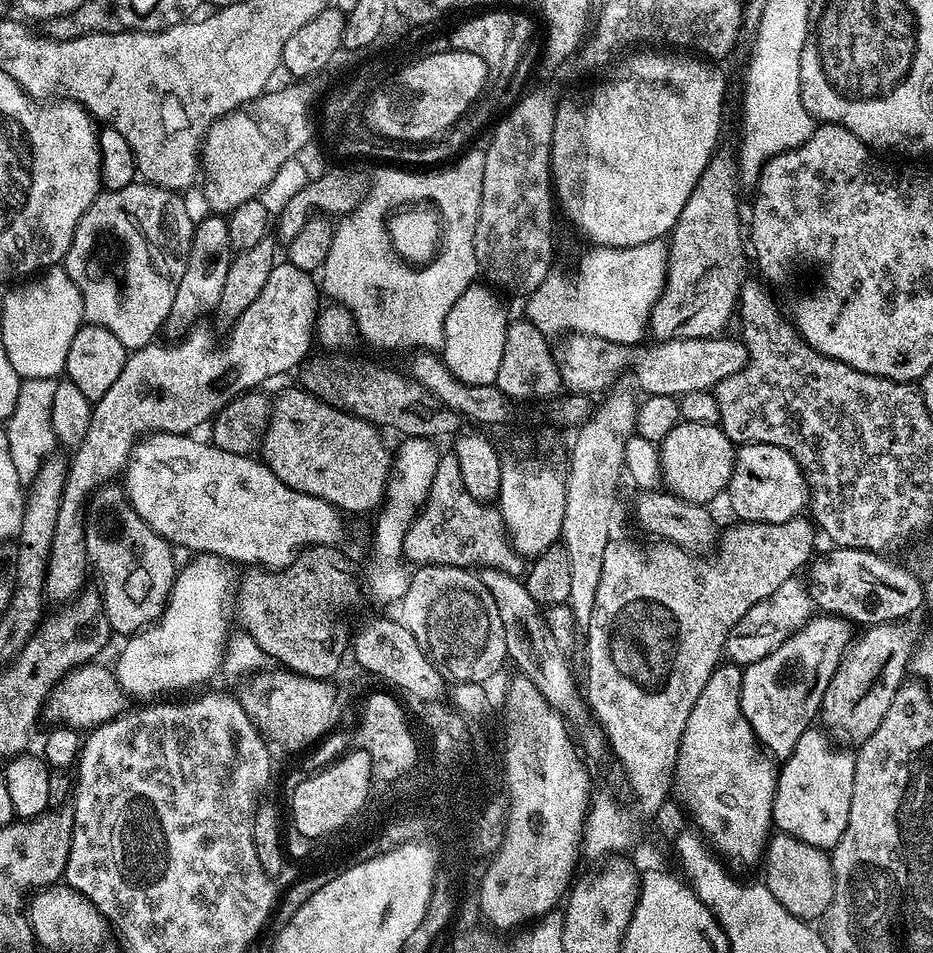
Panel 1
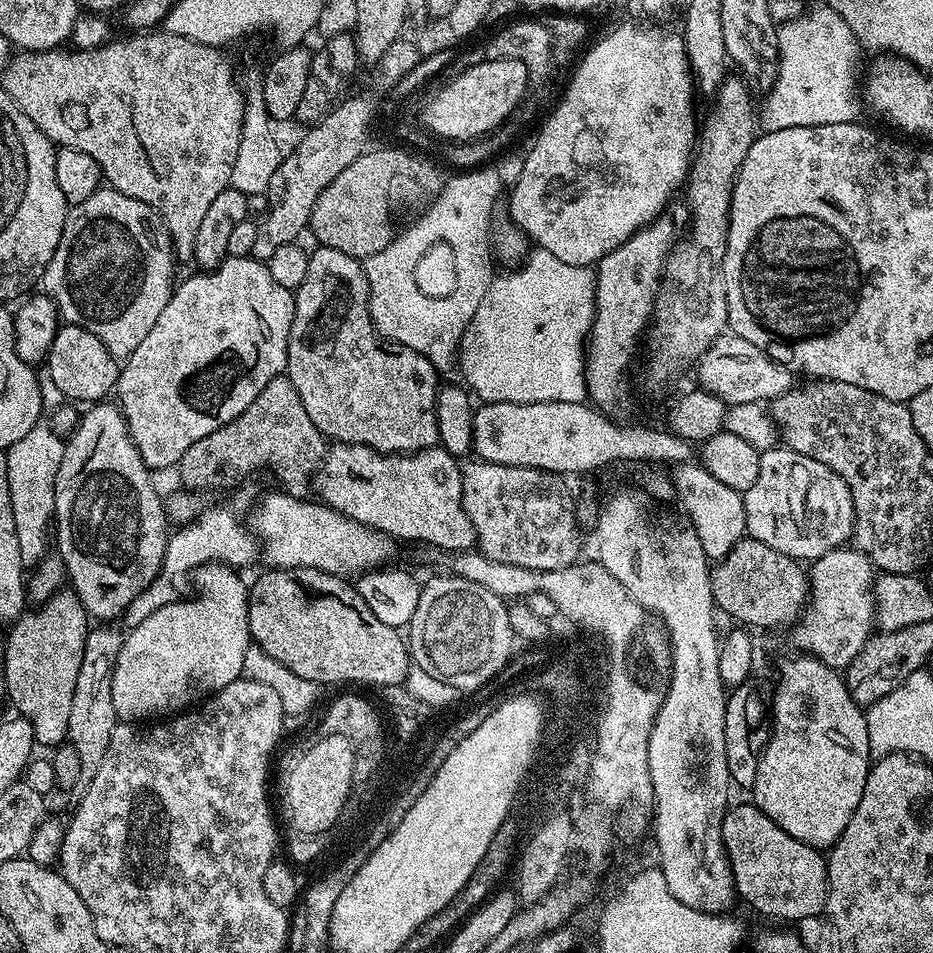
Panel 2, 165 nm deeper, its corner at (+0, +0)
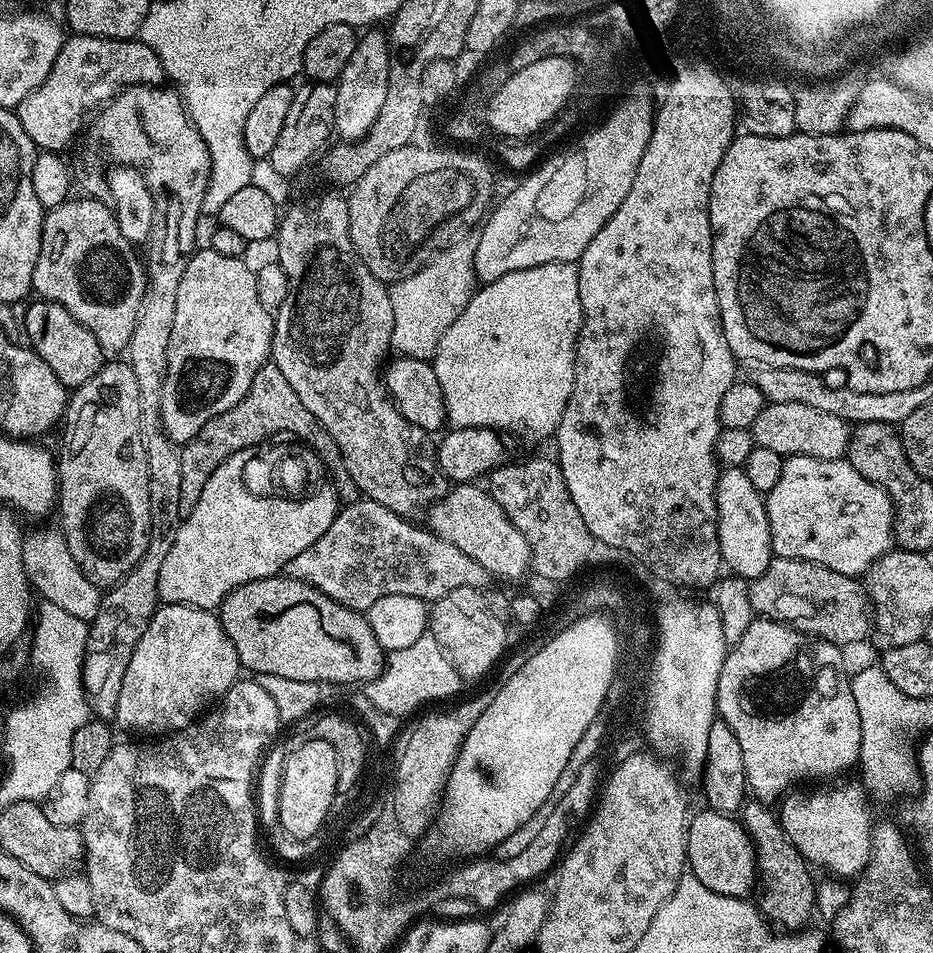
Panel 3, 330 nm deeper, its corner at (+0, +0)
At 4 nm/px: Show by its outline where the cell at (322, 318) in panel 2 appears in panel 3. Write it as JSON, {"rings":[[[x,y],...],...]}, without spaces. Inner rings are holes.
{"rings":[[[328,192],[309,204],[294,205],[285,216],[283,213],[279,217],[275,244],[275,259],[288,276],[288,293],[272,321],[271,363],[282,370],[302,406],[334,438],[361,497],[378,502],[399,516],[416,518],[420,511],[421,515],[436,504],[446,491],[445,481],[437,478],[438,444],[429,433],[402,418],[384,387],[382,369],[390,352],[392,323],[389,289],[384,281],[370,274],[354,250],[348,229],[347,199]]]}

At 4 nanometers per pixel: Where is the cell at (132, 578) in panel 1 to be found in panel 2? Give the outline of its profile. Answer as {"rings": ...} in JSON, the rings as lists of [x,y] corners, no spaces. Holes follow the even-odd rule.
{"rings":[[[96,402],[87,409],[88,412],[76,424],[76,429],[72,432],[72,437],[67,437],[64,453],[62,454],[62,466],[58,466],[58,478],[56,479],[56,489],[54,490],[54,506],[56,514],[54,517],[54,544],[58,549],[58,555],[65,564],[67,572],[67,583],[70,585],[71,591],[76,593],[77,598],[82,602],[84,609],[88,611],[89,617],[98,619],[100,622],[112,622],[115,618],[123,617],[124,612],[130,606],[130,602],[134,602],[134,598],[138,598],[138,594],[142,594],[142,590],[146,590],[146,586],[150,586],[150,582],[154,582],[154,578],[160,572],[160,567],[164,561],[164,551],[168,545],[168,537],[170,535],[169,517],[166,515],[166,504],[156,493],[156,488],[152,485],[153,473],[146,466],[146,462],[142,462],[142,454],[138,454],[138,446],[134,446],[134,442],[128,433],[128,427],[124,421],[124,415],[121,414],[119,407],[112,402]]]}

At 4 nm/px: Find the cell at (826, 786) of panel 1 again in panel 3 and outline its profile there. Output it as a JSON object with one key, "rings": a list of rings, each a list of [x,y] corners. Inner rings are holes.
{"rings":[[[763,618],[753,619],[750,630],[746,630],[746,634],[742,634],[742,638],[736,644],[731,645],[728,649],[728,655],[724,657],[724,665],[722,666],[722,674],[718,678],[718,694],[716,695],[716,710],[719,719],[724,720],[730,730],[736,736],[736,741],[738,746],[742,750],[742,766],[744,767],[744,778],[746,781],[746,788],[749,793],[755,799],[761,802],[776,802],[781,799],[796,784],[799,780],[816,780],[819,776],[836,776],[832,778],[840,778],[847,768],[855,769],[857,767],[858,761],[860,759],[860,743],[862,742],[862,726],[860,725],[860,719],[858,718],[858,706],[854,706],[854,696],[852,694],[852,681],[850,679],[849,673],[846,671],[844,673],[844,656],[842,653],[841,645],[832,644],[828,640],[822,640],[819,636],[809,636],[806,632],[799,632],[797,628],[792,628],[789,624],[779,624],[777,620],[765,620]]]}

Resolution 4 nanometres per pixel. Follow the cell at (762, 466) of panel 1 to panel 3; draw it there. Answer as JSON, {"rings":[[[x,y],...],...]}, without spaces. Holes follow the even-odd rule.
{"rings":[[[809,456],[787,457],[782,466],[782,478],[778,478],[778,483],[774,486],[774,490],[770,490],[764,496],[764,504],[766,508],[766,517],[769,519],[772,551],[781,560],[805,560],[806,562],[814,562],[815,564],[826,566],[838,574],[846,574],[847,576],[860,578],[871,569],[876,561],[882,559],[888,552],[893,551],[894,509],[892,506],[892,499],[889,498],[877,484],[870,482],[866,478],[862,478],[862,474],[858,474],[858,470],[854,470],[854,466],[848,463],[847,459],[819,460],[818,458],[810,458]]]}

